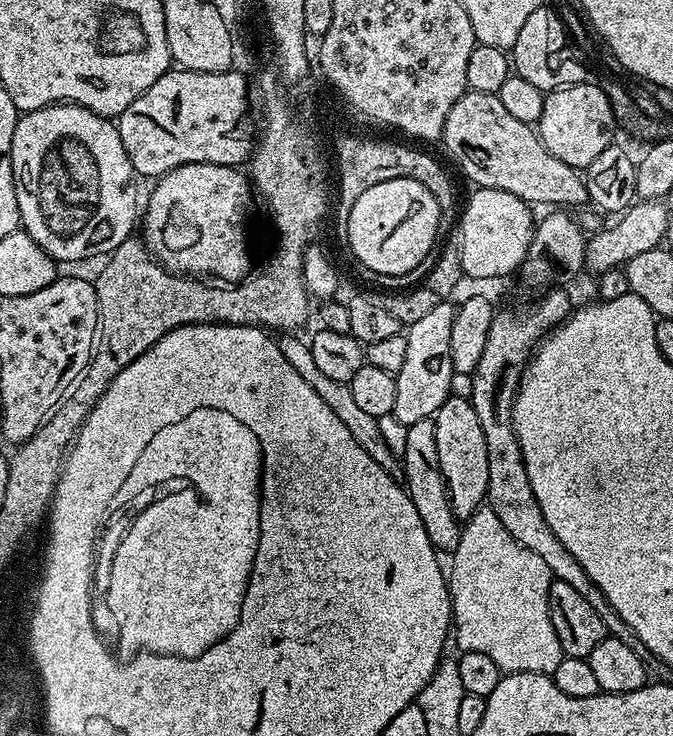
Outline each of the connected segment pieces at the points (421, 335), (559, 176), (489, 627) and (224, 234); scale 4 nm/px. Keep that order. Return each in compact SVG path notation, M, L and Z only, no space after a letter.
M437 302L434 310L428 311L423 318L418 318L418 322L407 325L406 362L402 366L402 370L398 370L396 375L394 410L391 414L391 419L393 421L397 420L401 426L433 419L442 406L442 402L446 402L448 397L453 395L452 380L454 381L454 373L450 362L450 329L454 327L457 305L448 303L452 302Z
M469 90L462 98L458 98L458 102L454 102L454 110L446 114L442 144L448 147L448 152L456 159L457 166L473 180L473 185L506 190L506 194L514 194L522 198L529 206L552 204L548 206L567 206L572 209L579 204L589 203L588 187L584 185L584 176L577 169L566 166L562 158L554 158L554 154L550 154L550 150L546 150L546 146L540 140L539 131L533 125L514 118L514 114L510 114L510 110L502 106L500 97L495 92L482 94Z
M482 506L468 520L463 521L460 529L460 541L451 552L450 560L452 560L452 572L450 568L448 591L452 594L452 623L454 625L454 644L456 640L457 649L460 652L487 654L504 674L529 672L530 674L551 676L554 670L558 670L558 662L564 660L565 654L558 642L558 634L554 634L554 622L550 622L550 614L548 613L548 595L554 579L550 566L546 566L546 562L542 562L542 558L538 558L538 554L534 554L534 550L526 550L526 546L522 546L522 542L518 542L518 538L514 538L514 534L510 534L510 530L506 530L506 526L502 526L502 518L498 518L498 514L494 514L494 510L487 506Z
M183 164L182 166L178 166L177 168L170 170L168 173L166 173L165 176L159 177L159 179L157 179L155 183L153 183L156 185L153 186L152 193L150 193L148 196L148 205L146 205L145 208L143 205L142 208L142 228L144 224L144 233L142 233L142 239L144 241L145 248L147 248L148 251L152 253L153 260L157 260L157 262L159 262L161 266L163 266L163 268L165 268L165 270L169 272L183 274L189 278L211 278L213 281L216 282L239 282L253 271L254 265L252 265L252 256L250 253L248 253L248 232L246 229L244 229L244 223L246 223L248 220L248 207L250 207L252 204L252 192L254 196L254 188L253 185L250 183L249 177L245 175L245 173L243 176L240 171L241 169L239 167L230 164Z

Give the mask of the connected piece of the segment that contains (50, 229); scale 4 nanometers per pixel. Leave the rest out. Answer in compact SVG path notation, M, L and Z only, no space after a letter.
M51 104L45 108L39 108L33 112L23 113L17 119L16 125L14 126L14 142L12 143L12 177L14 178L14 186L16 187L16 197L18 198L18 210L20 211L20 223L22 225L23 231L30 234L30 238L34 238L34 242L38 242L38 246L42 246L42 250L46 250L46 254L50 254L52 259L57 262L63 262L63 260L84 260L87 256L96 256L99 252L104 252L103 254L111 254L118 246L122 246L122 242L126 242L132 235L132 227L137 227L138 224L138 204L136 208L136 183L138 183L137 177L132 171L132 163L130 158L126 154L126 146L122 146L122 138L120 137L120 129L111 119L102 117L96 112L91 112L83 108L81 104Z

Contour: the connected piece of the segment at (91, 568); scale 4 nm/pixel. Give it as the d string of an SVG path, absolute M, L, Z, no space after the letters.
M196 404L196 408L188 408L180 420L168 420L168 424L160 424L148 440L144 440L144 448L136 452L136 460L128 464L128 472L120 476L120 484L116 484L116 492L108 496L108 504L104 504L104 512L100 512L100 520L96 520L96 532L92 532L92 556L88 556L88 624L92 624L92 636L96 636L96 644L104 648L104 656L112 660L112 664L148 664L148 656L156 656L156 660L184 660L184 664L192 664L192 660L204 660L212 648L220 648L224 640L232 640L240 628L244 628L242 602L246 594L248 579L254 566L254 554L260 541L260 474L264 470L264 451L258 442L258 434L238 422L240 412L235 414L232 408L220 408L220 404Z

